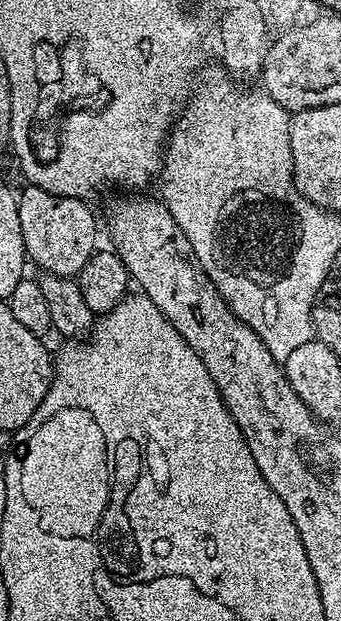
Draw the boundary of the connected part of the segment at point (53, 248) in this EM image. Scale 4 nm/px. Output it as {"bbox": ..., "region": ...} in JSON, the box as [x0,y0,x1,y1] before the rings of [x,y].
{"bbox":[17,185,98,278],"region":[[[23,185],[21,194],[17,195],[18,215],[20,216],[20,232],[24,240],[26,257],[31,263],[39,266],[39,271],[55,274],[58,278],[74,278],[84,268],[96,251],[98,242],[98,222],[90,211],[90,202],[80,198],[56,196],[39,186]]]}

